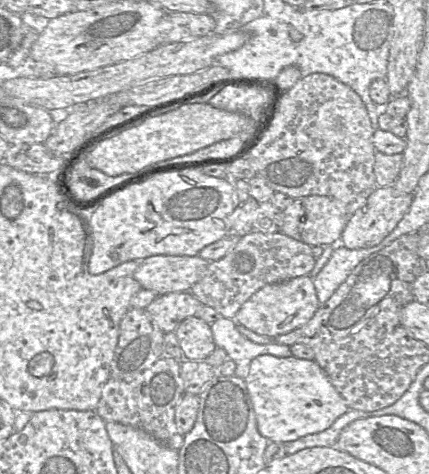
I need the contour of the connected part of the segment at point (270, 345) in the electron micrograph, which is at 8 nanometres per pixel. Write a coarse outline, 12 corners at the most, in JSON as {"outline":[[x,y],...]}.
{"outline":[[220,317],[210,326],[216,346],[248,375],[259,355],[291,356],[290,346]]}

